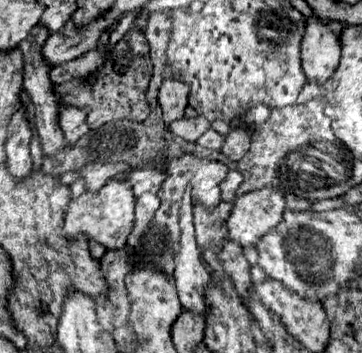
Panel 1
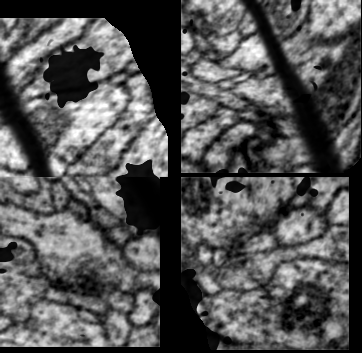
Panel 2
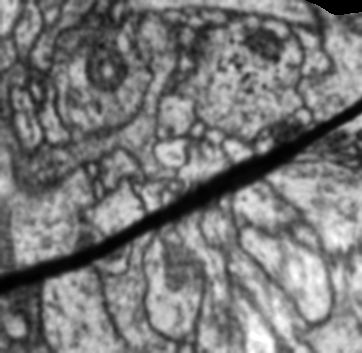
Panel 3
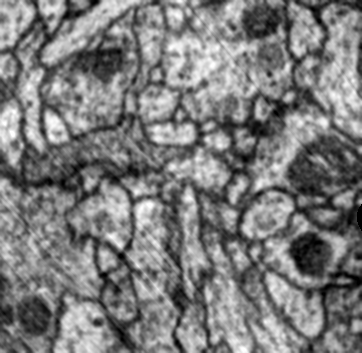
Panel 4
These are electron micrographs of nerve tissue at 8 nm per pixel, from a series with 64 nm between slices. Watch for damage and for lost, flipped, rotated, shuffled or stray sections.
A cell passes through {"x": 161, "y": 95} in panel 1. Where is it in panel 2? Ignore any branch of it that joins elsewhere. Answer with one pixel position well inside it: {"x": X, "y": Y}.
{"x": 300, "y": 225}

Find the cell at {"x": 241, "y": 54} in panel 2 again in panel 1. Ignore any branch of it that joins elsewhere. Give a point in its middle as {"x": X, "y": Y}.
{"x": 107, "y": 218}

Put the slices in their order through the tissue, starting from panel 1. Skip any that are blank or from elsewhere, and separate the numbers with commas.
1, 4, 3, 2

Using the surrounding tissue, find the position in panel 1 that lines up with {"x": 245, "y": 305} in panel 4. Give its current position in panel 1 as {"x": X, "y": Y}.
{"x": 243, "y": 310}

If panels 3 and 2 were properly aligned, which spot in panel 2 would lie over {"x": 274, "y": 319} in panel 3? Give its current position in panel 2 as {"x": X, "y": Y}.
{"x": 19, "y": 43}

